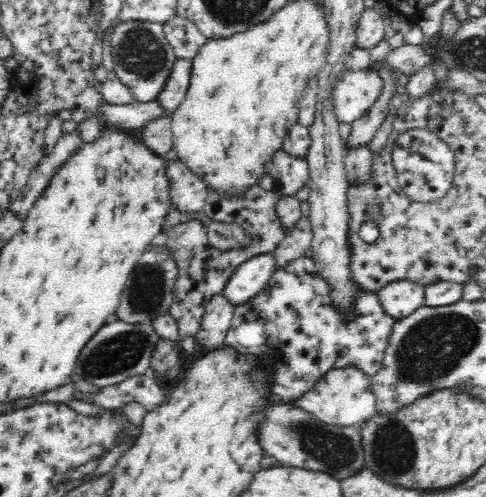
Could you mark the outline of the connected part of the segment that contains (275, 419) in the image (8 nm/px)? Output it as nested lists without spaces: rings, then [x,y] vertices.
[[[279,399],[270,408],[267,418],[261,428],[262,449],[266,456],[276,458],[279,466],[316,470],[337,480],[358,475],[366,468],[362,434],[358,428],[324,424],[293,404]]]

